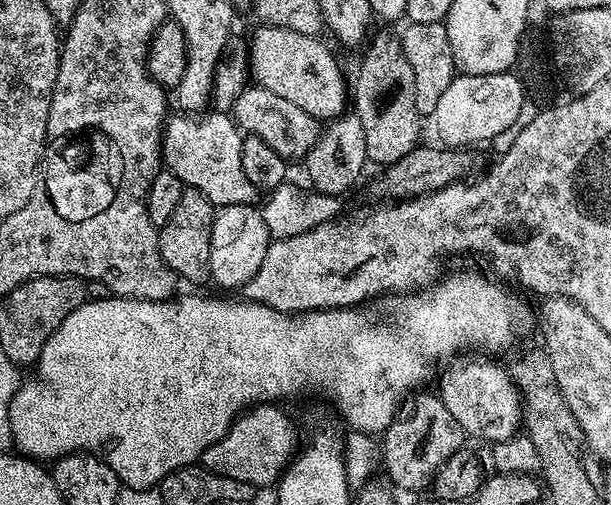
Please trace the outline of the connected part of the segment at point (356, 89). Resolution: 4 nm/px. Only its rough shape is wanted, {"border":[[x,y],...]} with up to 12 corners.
{"border":[[376,32],[352,76],[367,161],[398,164],[423,121],[401,39]]}

